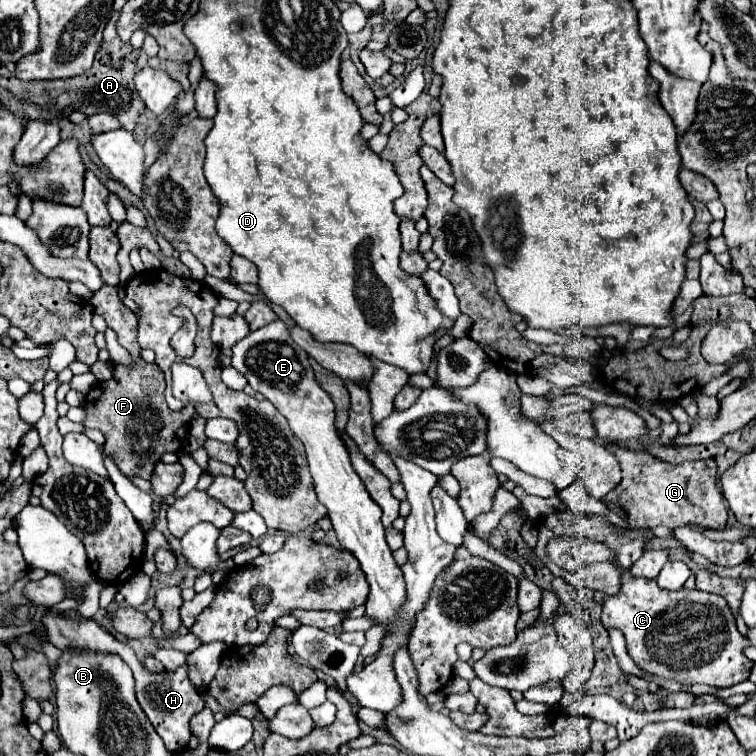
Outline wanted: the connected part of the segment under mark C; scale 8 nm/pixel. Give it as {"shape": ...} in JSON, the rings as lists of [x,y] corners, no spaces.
{"shape":[[[625,572],[621,580],[621,592],[617,596],[607,596],[603,604],[601,622],[605,628],[617,628],[623,632],[629,656],[641,670],[645,670],[651,676],[677,680],[687,686],[707,684],[713,688],[729,688],[749,680],[753,662],[743,654],[743,650],[751,642],[737,630],[731,608],[717,594],[685,588],[677,592],[667,592],[657,586],[657,580],[633,578],[629,572]]]}

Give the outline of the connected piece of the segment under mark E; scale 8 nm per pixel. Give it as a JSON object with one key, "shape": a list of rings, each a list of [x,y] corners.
{"shape":[[[275,320],[255,332],[249,332],[249,336],[243,338],[239,346],[235,346],[233,368],[237,368],[249,380],[249,386],[255,392],[263,394],[263,398],[277,406],[277,410],[287,418],[293,434],[303,442],[317,498],[327,508],[327,516],[333,524],[339,544],[355,554],[361,570],[367,576],[371,590],[365,602],[365,614],[373,616],[389,630],[397,608],[405,600],[403,572],[395,564],[393,552],[385,542],[385,528],[381,524],[379,504],[367,494],[363,480],[355,476],[349,452],[339,438],[339,432],[335,428],[335,404],[315,382],[313,368],[305,350],[291,340],[285,322]]]}

